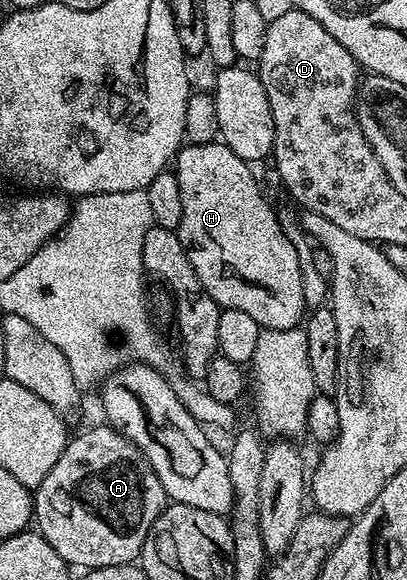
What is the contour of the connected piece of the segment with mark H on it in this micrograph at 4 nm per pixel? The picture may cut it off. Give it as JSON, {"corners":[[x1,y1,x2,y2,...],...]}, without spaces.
{"corners":[[222,142,188,144,175,153,173,171,177,186,181,186,181,222,177,229,179,240,185,246,189,262,201,286,220,306,249,314,260,329,289,330,300,327,305,316,307,299,301,291,301,266,293,242,281,230,276,209,263,197,255,185,252,165,237,158,233,150]]}

